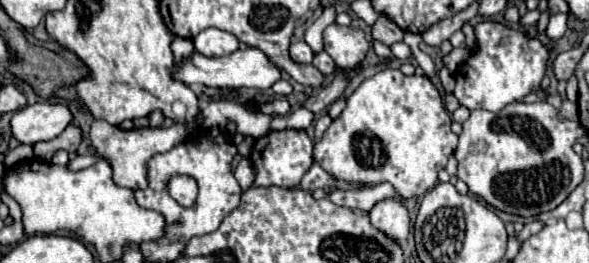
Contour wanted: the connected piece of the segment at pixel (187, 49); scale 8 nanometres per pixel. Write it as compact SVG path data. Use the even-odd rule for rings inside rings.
M175 37L173 45L173 55L175 55L175 61L183 61L183 57L189 57L193 53L193 43L187 41L187 39L181 39L181 37Z

